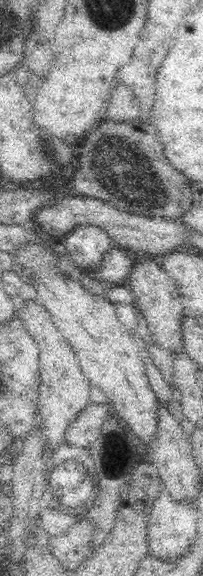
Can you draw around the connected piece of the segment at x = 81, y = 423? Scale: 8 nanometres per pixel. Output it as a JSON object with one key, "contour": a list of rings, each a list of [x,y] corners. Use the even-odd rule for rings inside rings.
{"contour":[[[91,403],[69,425],[65,433],[66,443],[79,448],[89,448],[97,440],[107,417],[113,415],[110,406]]]}

